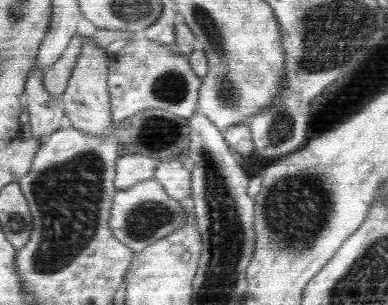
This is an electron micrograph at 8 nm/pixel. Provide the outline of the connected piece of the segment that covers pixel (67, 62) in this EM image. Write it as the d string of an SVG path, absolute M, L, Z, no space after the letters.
M77 35L69 43L67 51L57 60L57 63L44 71L43 86L49 90L51 96L61 99L73 74L77 58L81 54L81 48L83 48L83 39Z

